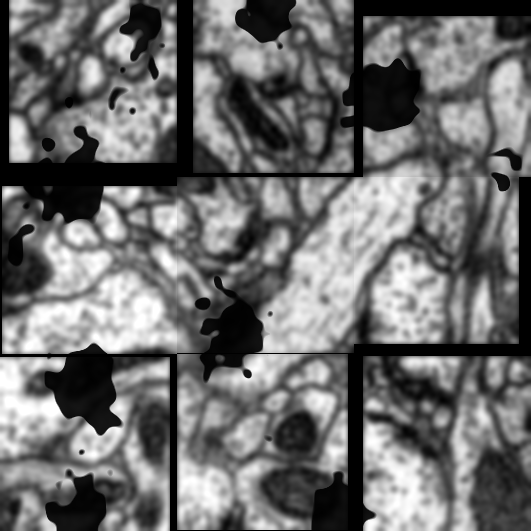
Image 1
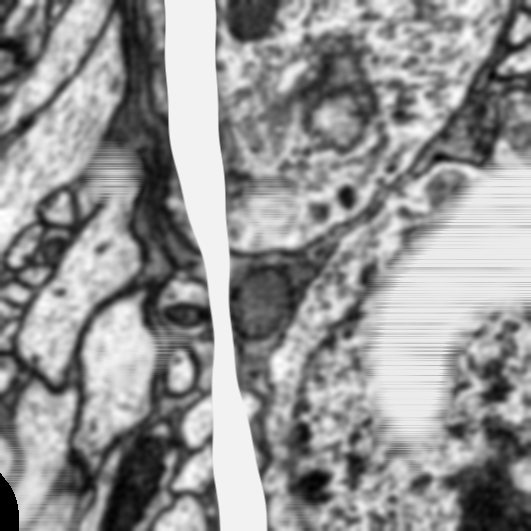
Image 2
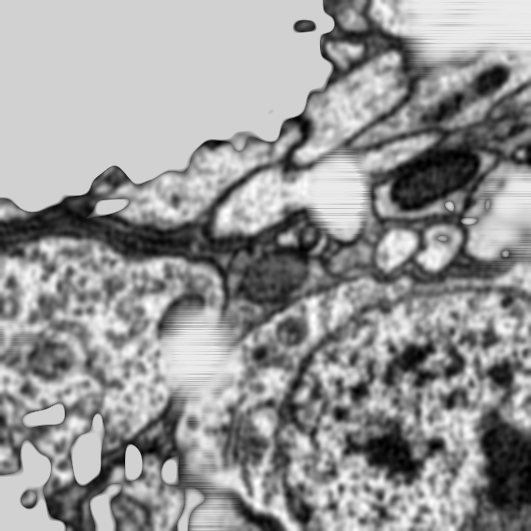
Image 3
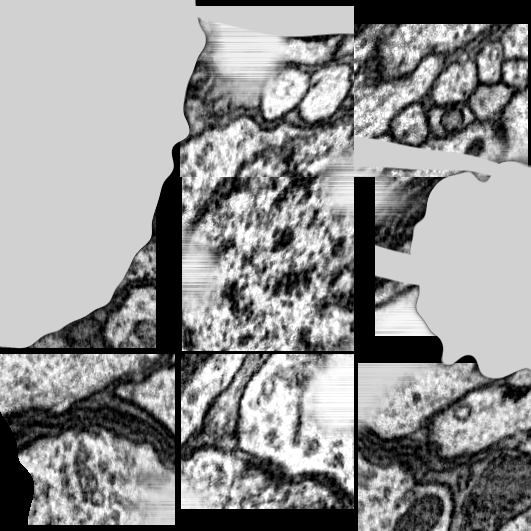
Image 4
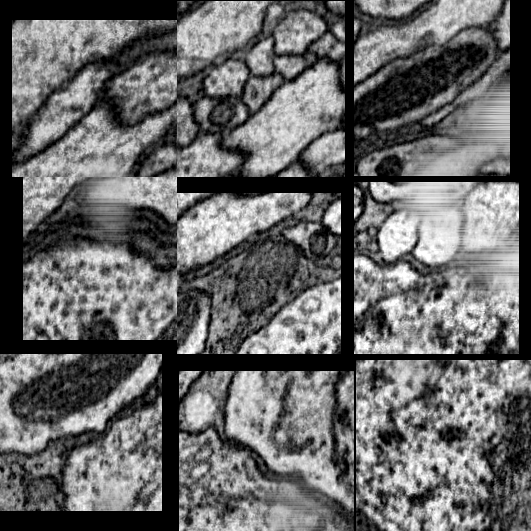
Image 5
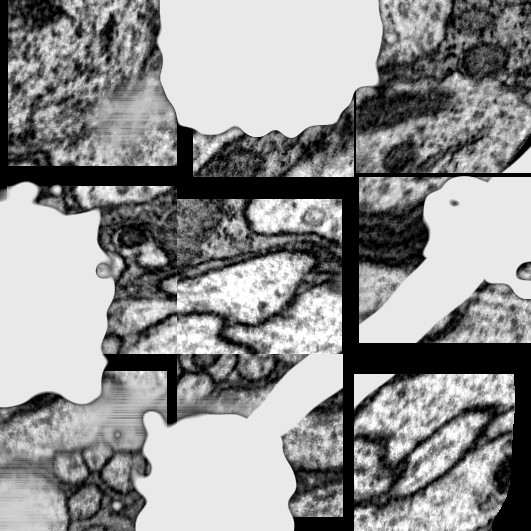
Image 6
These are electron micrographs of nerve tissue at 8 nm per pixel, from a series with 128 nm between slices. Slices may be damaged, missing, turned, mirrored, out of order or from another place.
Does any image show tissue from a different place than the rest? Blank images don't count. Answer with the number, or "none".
1

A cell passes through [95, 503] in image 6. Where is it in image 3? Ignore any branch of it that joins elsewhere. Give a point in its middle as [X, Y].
[350, 14]

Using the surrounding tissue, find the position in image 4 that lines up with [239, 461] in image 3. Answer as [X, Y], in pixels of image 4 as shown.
[310, 443]

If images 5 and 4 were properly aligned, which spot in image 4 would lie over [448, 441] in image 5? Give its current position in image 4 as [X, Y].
[292, 295]

